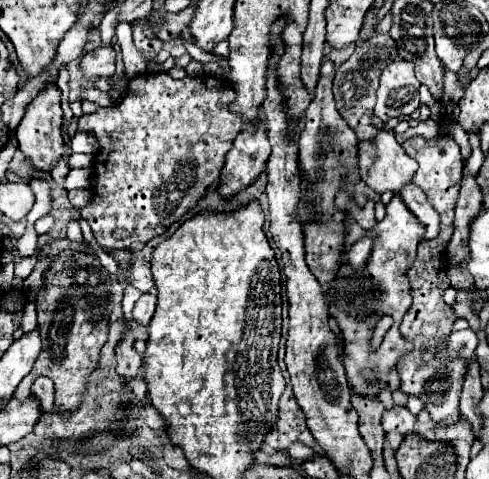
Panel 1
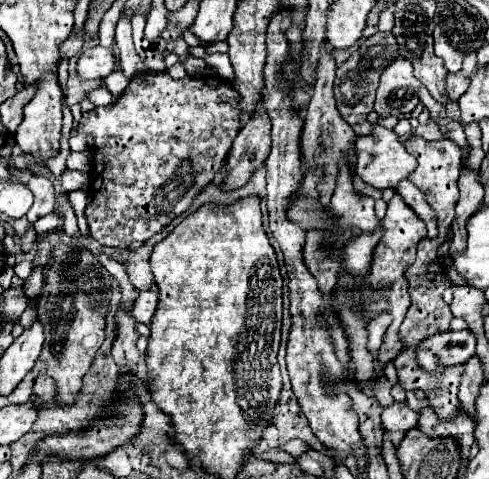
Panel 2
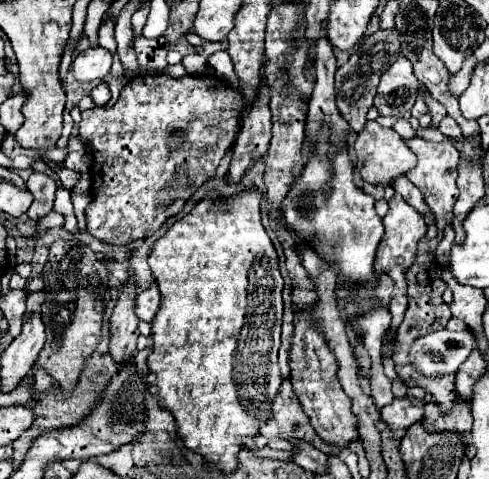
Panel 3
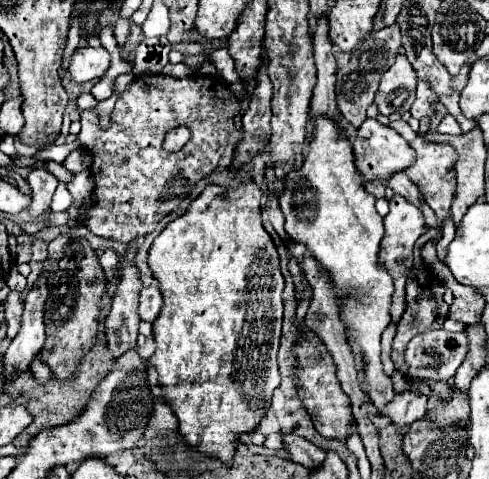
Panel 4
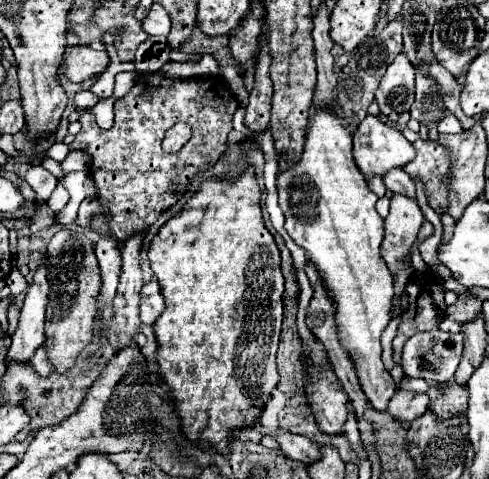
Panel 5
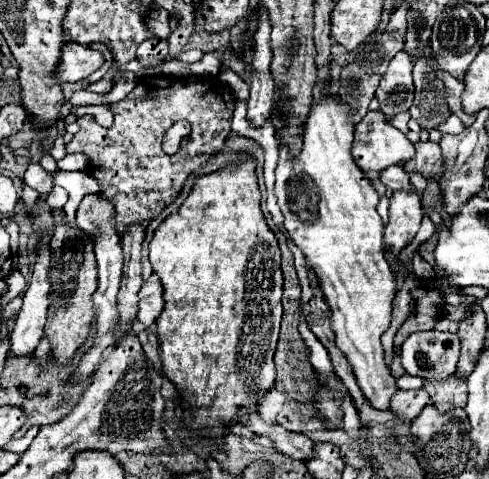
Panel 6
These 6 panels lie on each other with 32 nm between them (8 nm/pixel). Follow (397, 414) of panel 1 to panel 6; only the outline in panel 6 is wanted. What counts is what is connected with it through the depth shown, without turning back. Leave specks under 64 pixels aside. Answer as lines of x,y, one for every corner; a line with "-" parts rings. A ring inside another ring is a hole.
398,390
390,400
390,410
402,420
414,420
428,404
430,396
424,390

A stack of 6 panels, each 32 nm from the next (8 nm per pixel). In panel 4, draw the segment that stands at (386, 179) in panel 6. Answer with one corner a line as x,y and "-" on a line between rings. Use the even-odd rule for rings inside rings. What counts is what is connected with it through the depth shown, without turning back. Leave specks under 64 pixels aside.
398,172
398,174
390,176
386,184
388,184
396,194
408,198
412,204
418,204
418,208
422,206
422,204
420,204
420,190
418,190
418,186
412,184
404,172

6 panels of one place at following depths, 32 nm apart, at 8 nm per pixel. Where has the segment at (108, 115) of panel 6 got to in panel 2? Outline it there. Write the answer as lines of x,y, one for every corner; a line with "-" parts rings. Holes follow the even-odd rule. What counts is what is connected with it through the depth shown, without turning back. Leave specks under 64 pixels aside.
115,45
114,52
116,54
116,62
119,66
119,71
115,71
112,74
104,78
107,89
113,94
112,95
112,104
116,103
120,94
127,88
129,80
124,76
121,68
121,63
119,59
119,50

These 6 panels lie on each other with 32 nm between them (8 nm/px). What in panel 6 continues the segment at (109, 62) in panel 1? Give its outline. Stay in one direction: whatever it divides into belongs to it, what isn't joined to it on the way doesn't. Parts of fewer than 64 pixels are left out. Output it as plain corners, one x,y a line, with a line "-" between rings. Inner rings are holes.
76,42
64,44
62,60
56,68
56,80
66,82
80,82
88,78
92,72
96,72
104,64
104,54
98,50
92,50
90,46
82,46

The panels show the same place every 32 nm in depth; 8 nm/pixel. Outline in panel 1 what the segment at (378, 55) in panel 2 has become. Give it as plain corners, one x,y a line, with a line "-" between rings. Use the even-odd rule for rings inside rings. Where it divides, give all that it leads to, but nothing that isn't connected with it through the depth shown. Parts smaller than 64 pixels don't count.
374,34
372,38
356,46
354,54
340,68
336,68
336,78
334,78
336,108
342,114
342,118
352,126
360,142
376,138
378,130
372,124
372,108
376,102
378,78
380,78
380,72
396,58
398,58
398,52
396,52
396,44
392,42
390,34

